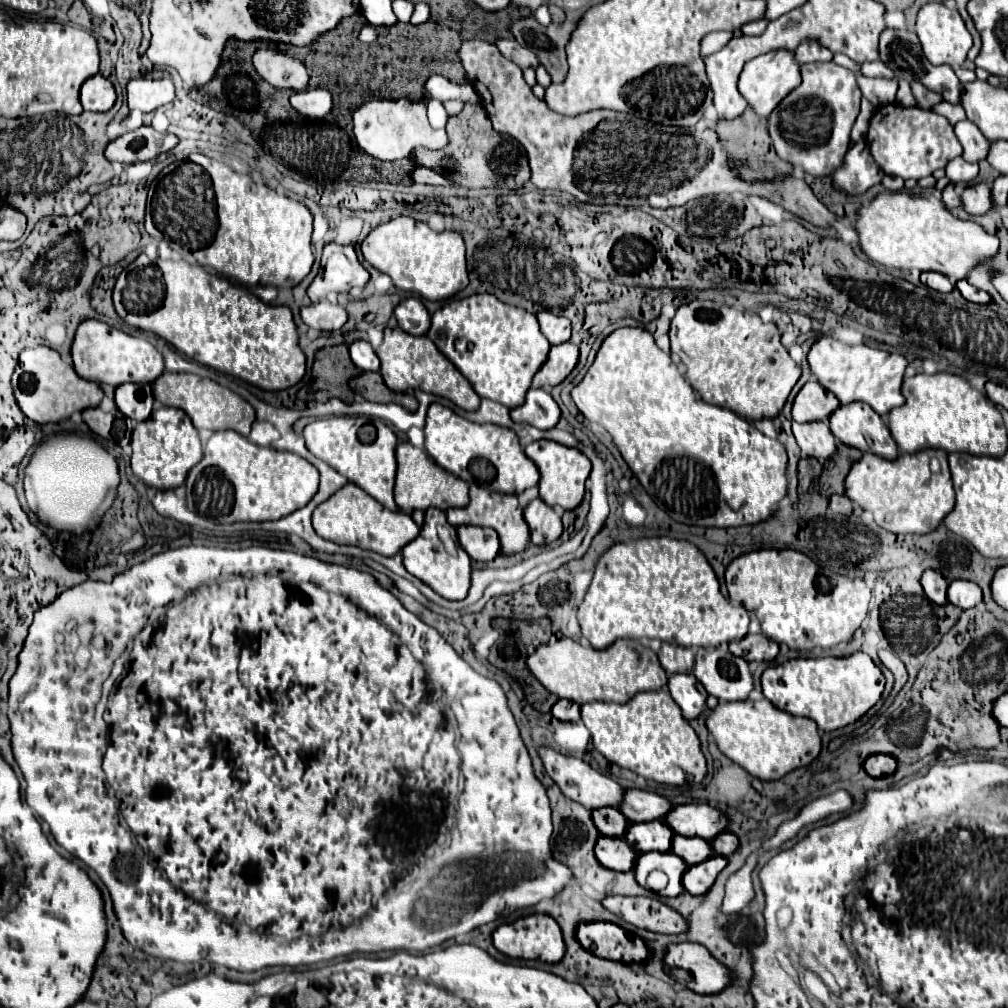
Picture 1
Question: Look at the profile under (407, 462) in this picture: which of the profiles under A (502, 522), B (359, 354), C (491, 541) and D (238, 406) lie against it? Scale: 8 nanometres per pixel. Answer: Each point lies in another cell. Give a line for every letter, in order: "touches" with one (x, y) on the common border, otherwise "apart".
A: touches (463, 506)
B: apart
C: apart
D: apart

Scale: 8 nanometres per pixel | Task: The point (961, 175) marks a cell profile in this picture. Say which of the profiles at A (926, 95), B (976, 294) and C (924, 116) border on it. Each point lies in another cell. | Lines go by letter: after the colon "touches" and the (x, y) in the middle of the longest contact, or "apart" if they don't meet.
A: apart
B: apart
C: touches (951, 159)

